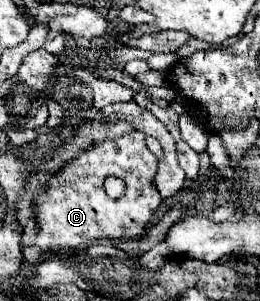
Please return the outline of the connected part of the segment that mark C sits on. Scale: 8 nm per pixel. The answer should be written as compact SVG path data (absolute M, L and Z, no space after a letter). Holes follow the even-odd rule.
M137 132L115 140L103 140L91 144L77 158L69 160L35 198L35 222L37 234L35 244L23 246L23 260L27 264L39 264L47 252L77 250L97 240L125 242L141 238L147 230L147 222L161 204L161 194L155 186L157 160L147 146L137 148ZM117 176L125 180L127 192L119 200L107 198L103 192L103 180Z

